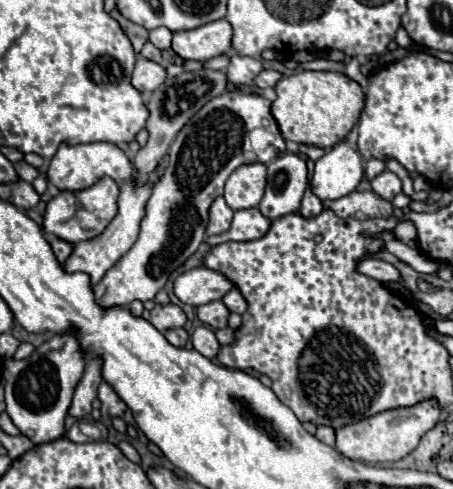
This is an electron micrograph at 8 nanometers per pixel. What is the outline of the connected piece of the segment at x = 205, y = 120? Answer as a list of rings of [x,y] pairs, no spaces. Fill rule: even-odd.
[[[240,90],[224,92],[224,94],[216,96],[214,100],[210,100],[206,106],[202,106],[186,122],[186,126],[178,132],[178,136],[174,138],[174,142],[168,150],[168,166],[164,170],[164,176],[158,178],[156,186],[152,188],[152,196],[146,204],[146,216],[142,220],[138,240],[122,256],[122,260],[118,260],[118,264],[114,264],[114,268],[110,268],[106,272],[106,276],[94,286],[96,302],[100,306],[110,308],[110,306],[128,306],[132,300],[142,300],[142,302],[154,300],[156,292],[164,288],[170,272],[174,268],[178,268],[180,264],[184,264],[186,258],[190,254],[194,254],[196,248],[200,246],[200,242],[204,240],[206,226],[208,226],[208,208],[216,196],[222,196],[228,176],[238,166],[254,164],[254,162],[266,164],[268,160],[274,160],[276,156],[286,152],[286,140],[282,138],[278,122],[274,120],[274,116],[270,112],[270,104],[272,104],[270,100],[266,100],[264,96],[254,94],[254,92],[240,92]],[[256,128],[262,128],[262,130],[274,134],[274,142],[270,142],[264,150],[254,150],[254,146],[250,142],[250,132]]]

